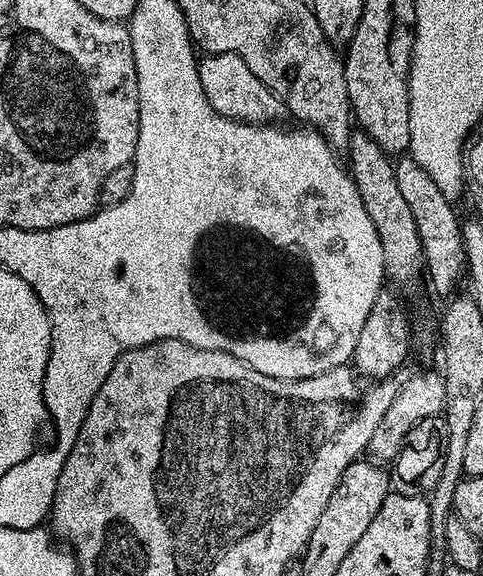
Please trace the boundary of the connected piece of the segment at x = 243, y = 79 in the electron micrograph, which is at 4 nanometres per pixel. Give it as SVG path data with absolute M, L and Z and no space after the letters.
M235 53L204 55L199 61L200 84L215 112L236 122L253 125L268 125L278 121L285 114L281 98L273 92L248 68L246 61Z

